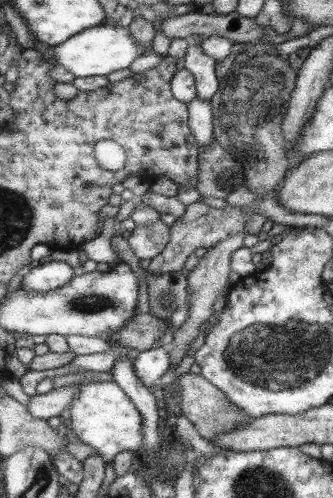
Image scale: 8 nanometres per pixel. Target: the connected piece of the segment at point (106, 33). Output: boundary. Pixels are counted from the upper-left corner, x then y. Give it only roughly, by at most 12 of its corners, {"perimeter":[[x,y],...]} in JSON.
{"perimeter":[[127,26],[85,29],[43,49],[77,78],[129,68],[148,52]]}

